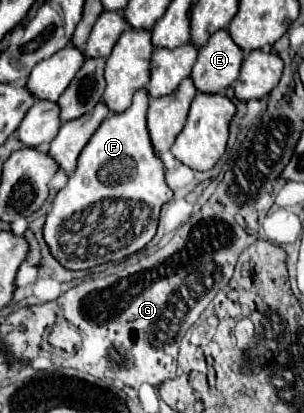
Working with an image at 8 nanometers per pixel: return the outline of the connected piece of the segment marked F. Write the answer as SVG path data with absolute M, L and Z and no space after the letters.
M138 90L130 108L104 118L82 150L78 168L54 198L44 240L54 258L70 270L86 270L142 250L156 234L162 206L174 198L146 128L148 100L148 90Z

